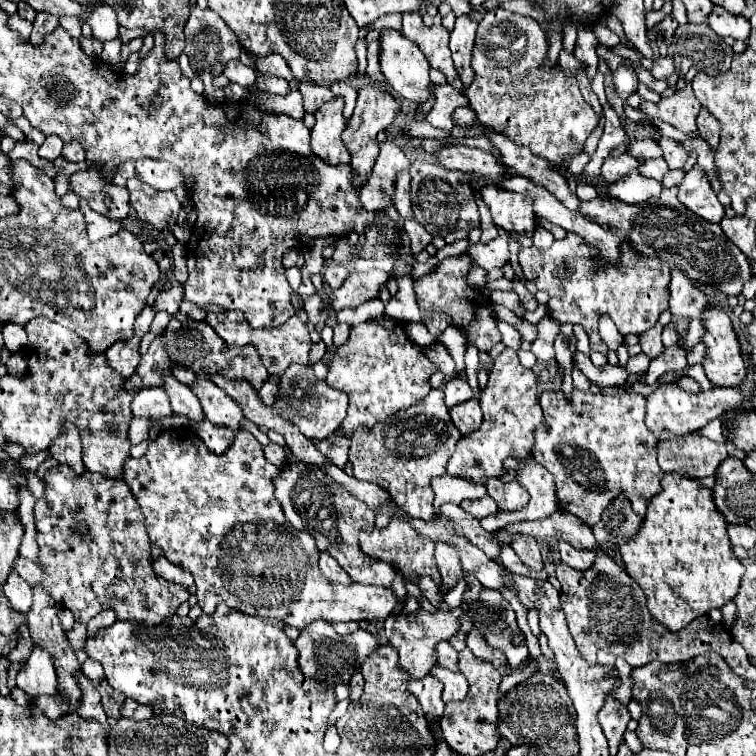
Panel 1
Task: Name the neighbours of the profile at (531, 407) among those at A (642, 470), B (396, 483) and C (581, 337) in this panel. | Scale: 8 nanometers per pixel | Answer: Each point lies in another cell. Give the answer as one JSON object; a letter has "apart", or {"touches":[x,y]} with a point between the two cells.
{"A":{"touches":[538,425]},"B":{"touches":[452,453]},"C":"apart"}

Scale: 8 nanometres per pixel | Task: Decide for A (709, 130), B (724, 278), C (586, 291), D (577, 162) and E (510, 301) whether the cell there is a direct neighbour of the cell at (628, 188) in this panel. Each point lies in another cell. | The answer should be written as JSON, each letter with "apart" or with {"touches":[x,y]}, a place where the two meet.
{"A":"apart","B":{"touches":[632,203]},"C":"apart","D":"apart","E":"apart"}

